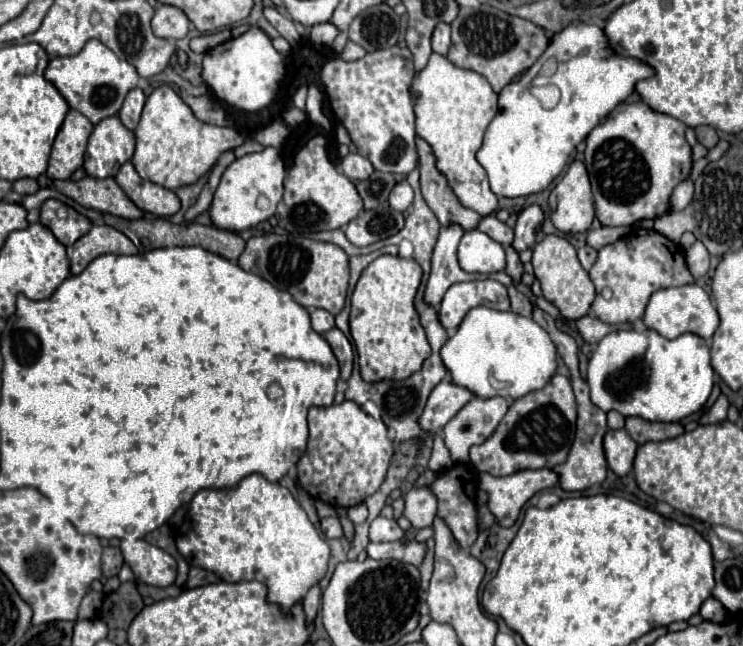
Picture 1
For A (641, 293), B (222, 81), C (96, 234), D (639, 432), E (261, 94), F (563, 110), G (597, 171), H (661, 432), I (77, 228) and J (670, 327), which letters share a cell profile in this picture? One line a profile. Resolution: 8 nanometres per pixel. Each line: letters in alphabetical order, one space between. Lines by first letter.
A
B E
C
D H
F
G
I
J

